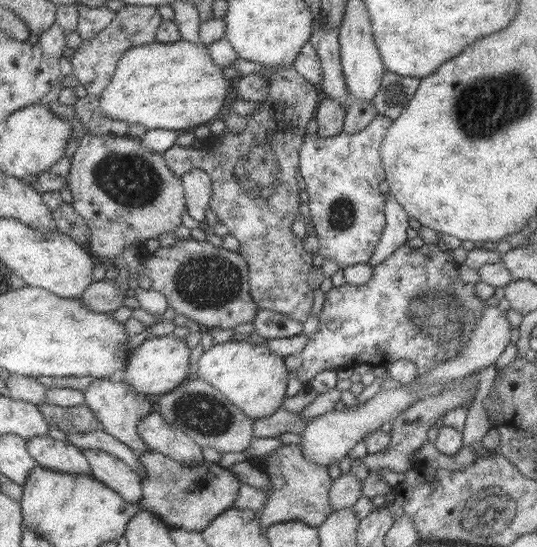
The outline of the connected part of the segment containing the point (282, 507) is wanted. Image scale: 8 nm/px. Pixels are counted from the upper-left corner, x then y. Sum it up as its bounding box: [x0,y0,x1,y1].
[258,443,332,528]

